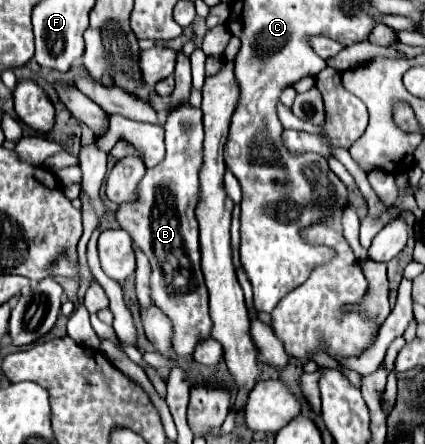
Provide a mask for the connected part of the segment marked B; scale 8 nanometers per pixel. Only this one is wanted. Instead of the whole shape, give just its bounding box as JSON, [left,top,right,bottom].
[118,105,212,359]

